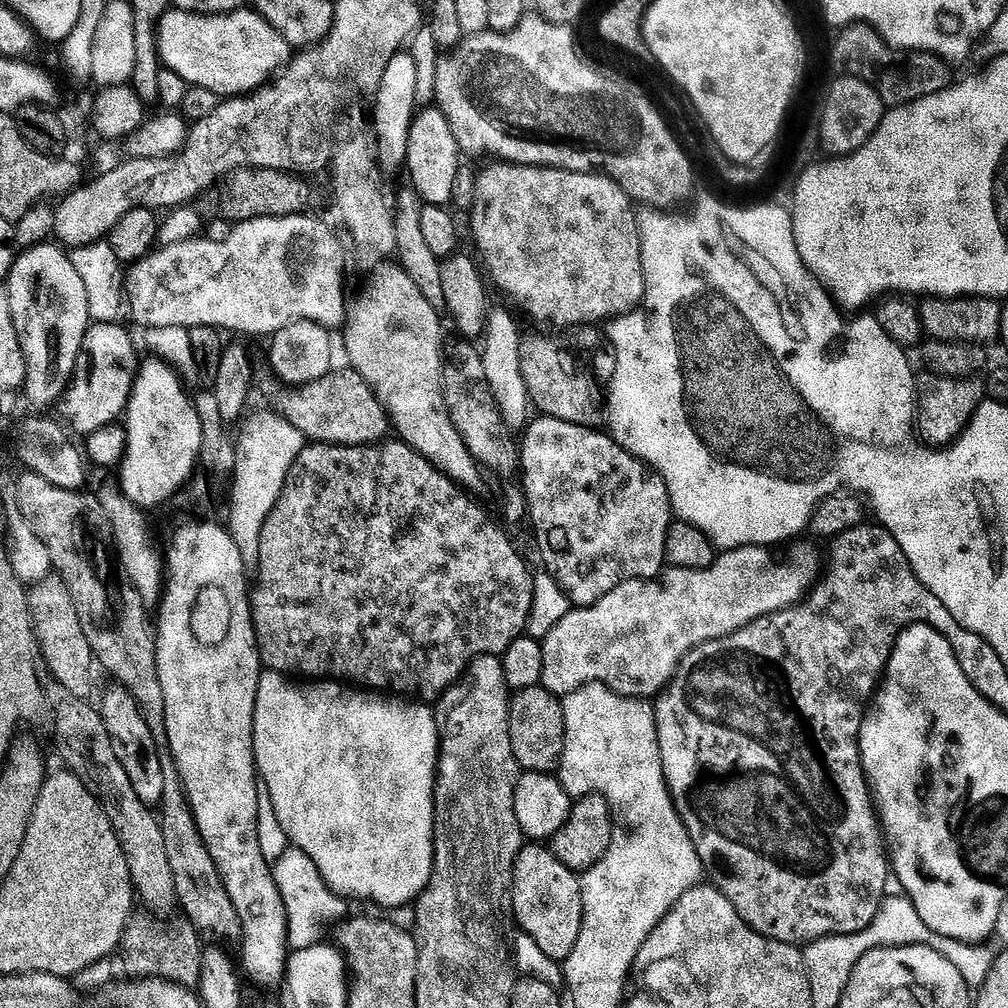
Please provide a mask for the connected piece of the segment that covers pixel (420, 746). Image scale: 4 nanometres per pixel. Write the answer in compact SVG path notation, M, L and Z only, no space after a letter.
M264 670L264 671L261 671L261 674L260 674L260 681L259 681L259 682L258 682L258 694L257 694L257 695L256 695L256 709L255 709L255 710L254 710L254 726L253 726L253 727L252 727L252 750L253 750L253 752L255 752L255 754L256 754L256 767L257 767L257 769L258 769L258 776L259 776L259 779L260 779L260 780L261 780L261 781L262 781L262 784L263 784L263 785L264 785L264 786L265 786L265 787L267 787L267 788L268 788L268 790L269 790L269 794L270 794L270 798L271 798L271 799L272 799L272 800L273 800L273 806L274 806L274 813L276 813L276 815L277 815L277 818L278 818L278 822L280 822L280 823L281 823L281 826L282 826L282 830L284 830L284 831L285 831L285 834L286 834L286 836L287 836L287 839L288 839L288 840L289 840L289 841L291 841L291 843L292 843L292 844L293 844L293 845L295 845L295 847L297 847L297 848L301 848L301 849L302 849L302 850L303 850L303 852L304 852L304 853L306 853L306 854L307 854L307 856L309 856L309 857L310 857L310 858L311 858L311 860L312 860L312 861L313 861L313 862L314 862L314 866L318 866L318 870L319 870L319 871L320 871L320 873L321 873L321 874L322 874L322 878L323 878L323 879L324 879L324 880L325 880L325 881L326 881L326 883L327 883L327 884L328 884L328 885L330 885L330 887L331 887L331 888L332 888L332 889L334 889L334 890L335 890L335 891L336 891L336 892L339 892L339 893L340 893L340 895L341 895L341 896L343 896L343 897L345 897L345 898L351 898L351 899L352 899L352 900L353 900L353 901L355 901L355 900L354 900L354 899L356 899L356 900L373 900L373 902L374 902L374 903L376 903L376 904L381 904L381 906L380 906L380 908L381 908L381 909L384 909L384 910L385 910L385 909L392 909L392 908L401 908L401 909L403 909L403 908L404 908L404 907L405 907L405 906L407 906L407 905L406 905L406 904L408 904L408 903L409 903L409 904L408 904L408 905L411 905L411 904L412 904L412 903L413 903L413 901L415 901L415 900L416 900L416 899L417 899L417 897L419 897L419 895L420 895L420 893L421 893L421 892L423 892L423 891L424 891L424 889L425 889L425 888L427 888L427 886L428 886L428 884L429 884L429 882L430 882L430 881L431 881L431 880L432 880L432 869L433 869L433 867L434 867L434 861L435 861L435 858L436 858L436 775L437 775L437 773L438 773L438 761L439 761L439 758L440 758L440 735L441 735L441 731L440 731L440 729L439 729L439 727L438 727L438 725L437 725L437 713L436 713L436 712L435 712L435 711L433 711L433 709L432 709L432 708L431 708L431 707L429 707L429 705L428 705L428 704L427 704L427 703L424 703L424 702L409 702L409 701L408 701L408 700L407 700L407 699L404 699L404 698L393 698L393 697L392 697L392 696L391 696L391 695L388 695L388 694L386 694L386 695L383 695L383 696L382 696L382 697L380 697L380 696L379 696L379 695L376 695L376 694L373 694L373 693L372 693L372 692L371 692L371 691L368 691L368 690L357 690L357 689L356 689L356 688L355 688L355 687L352 687L352 686L345 686L345 685L343 685L343 684L341 684L341 683L339 683L339 682L316 682L316 683L313 683L313 684L312 684L312 685L311 685L311 686L308 686L308 687L312 687L312 688L303 688L303 686L302 686L302 685L300 685L300 684L303 684L303 683L300 683L300 682L297 682L297 681L296 681L296 680L295 680L295 679L292 679L292 678L289 678L289 677L288 677L288 676L287 676L287 675L285 675L285 673L282 673L282 672L273 672L273 671L271 671L271 670Z

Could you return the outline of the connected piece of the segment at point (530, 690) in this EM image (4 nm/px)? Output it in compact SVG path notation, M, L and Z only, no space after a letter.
M543 685L527 687L515 693L511 706L511 745L523 771L549 773L560 763L565 748L565 716L563 701Z

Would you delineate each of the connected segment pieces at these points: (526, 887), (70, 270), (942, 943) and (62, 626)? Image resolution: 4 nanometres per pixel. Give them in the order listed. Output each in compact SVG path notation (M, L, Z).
M528 842L521 848L512 871L510 908L516 911L519 931L526 933L538 944L542 954L557 962L570 958L584 921L584 903L580 889L581 877L572 872L540 842Z
M45 242L36 247L21 251L16 257L16 265L8 275L6 291L10 302L12 325L16 328L16 337L23 355L32 360L52 360L56 367L56 376L64 382L71 381L80 357L80 347L90 327L86 286L72 265L69 253L63 252L55 243Z
M905 896L887 897L881 901L876 916L872 920L872 924L868 927L868 946L871 951L881 947L904 947L906 945L926 944L929 948L933 948L935 952L942 954L948 961L953 962L954 966L967 981L969 987L983 987L989 979L990 973L996 964L996 952L988 948L987 945L967 945L961 943L960 940L948 939L940 936L938 933L930 930L926 926L926 922L922 922L921 915L918 914L917 908L912 900Z
M57 572L49 573L44 579L35 581L27 591L28 608L31 610L33 633L37 641L37 649L41 661L44 662L53 678L63 687L61 688L73 699L87 699L92 690L92 676L89 672L94 666L94 657L86 636L82 633L82 626L74 602L70 599L69 588Z

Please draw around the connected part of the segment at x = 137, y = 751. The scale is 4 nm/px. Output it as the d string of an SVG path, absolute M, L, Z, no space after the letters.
M119 686L112 688L105 694L104 705L99 705L98 711L112 739L114 754L118 754L118 762L122 762L122 770L126 770L126 775L130 777L130 786L134 786L134 794L138 794L142 806L151 810L159 809L166 794L166 777L162 774L160 749L152 741L150 730L138 710L138 702L134 702L126 689Z

